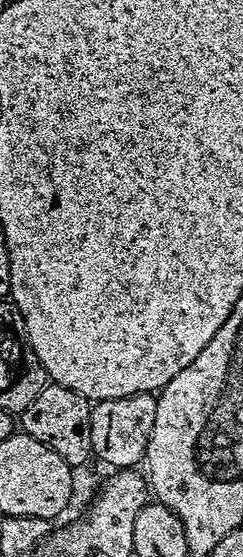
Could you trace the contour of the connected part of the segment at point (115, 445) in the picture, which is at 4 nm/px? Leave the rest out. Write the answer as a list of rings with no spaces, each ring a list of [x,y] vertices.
[[[149,392],[133,394],[129,398],[98,401],[91,410],[91,450],[94,459],[104,460],[111,470],[142,465],[156,418],[157,399]]]

